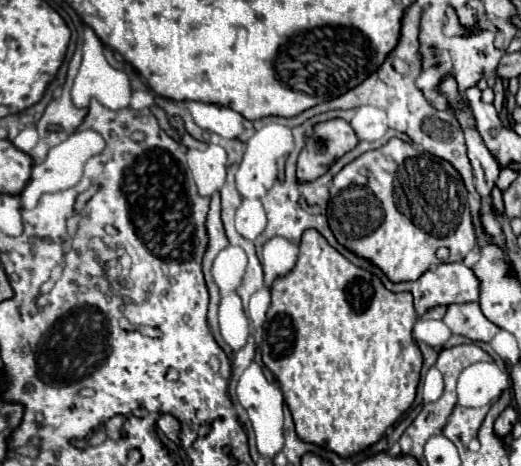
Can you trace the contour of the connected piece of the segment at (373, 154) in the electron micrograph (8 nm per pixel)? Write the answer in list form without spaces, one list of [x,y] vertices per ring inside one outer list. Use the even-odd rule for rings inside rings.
[[[400,138],[364,152],[334,176],[328,224],[346,250],[370,260],[392,282],[418,280],[432,264],[440,262],[436,250],[442,246],[450,250],[450,262],[462,262],[476,246],[460,174],[446,160],[418,152]]]

